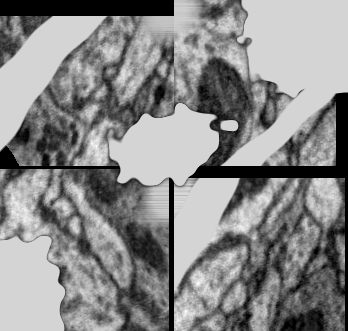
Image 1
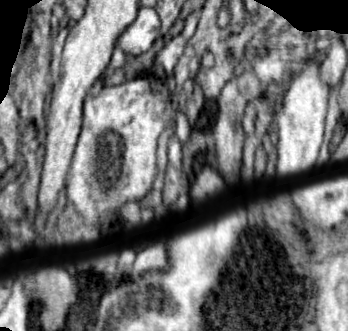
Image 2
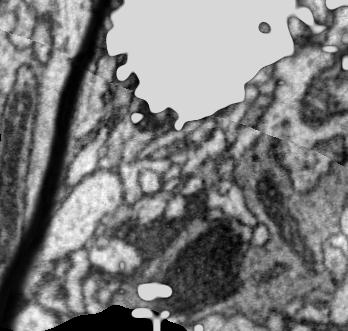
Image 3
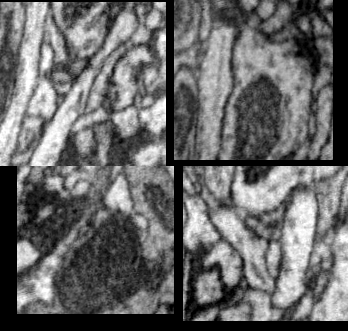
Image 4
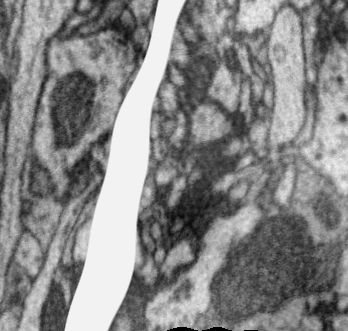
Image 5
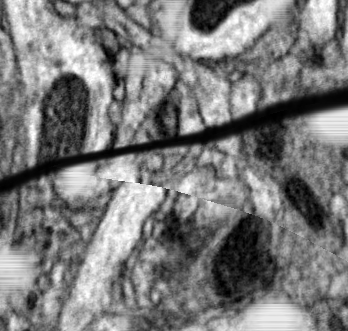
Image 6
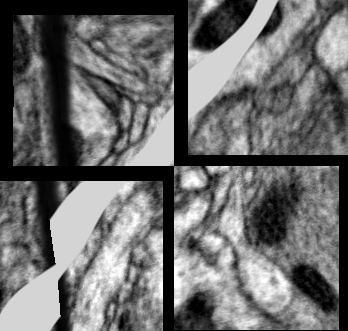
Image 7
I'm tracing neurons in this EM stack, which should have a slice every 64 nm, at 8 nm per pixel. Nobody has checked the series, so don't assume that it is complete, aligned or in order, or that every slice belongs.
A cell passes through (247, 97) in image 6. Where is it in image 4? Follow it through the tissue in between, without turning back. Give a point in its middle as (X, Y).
(272, 257)

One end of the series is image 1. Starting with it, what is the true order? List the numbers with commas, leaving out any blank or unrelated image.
1, 7, 6, 3, 4, 5, 2

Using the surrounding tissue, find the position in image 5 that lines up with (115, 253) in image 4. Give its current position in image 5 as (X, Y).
(269, 255)

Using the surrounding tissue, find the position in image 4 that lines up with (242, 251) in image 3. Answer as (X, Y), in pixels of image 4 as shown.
(131, 247)

